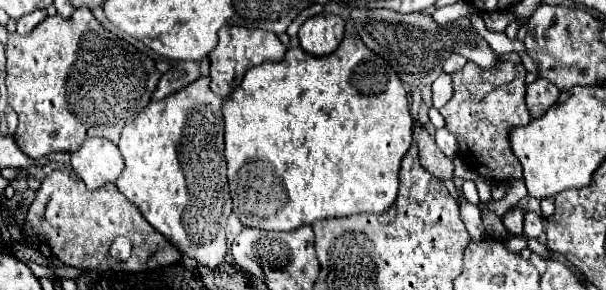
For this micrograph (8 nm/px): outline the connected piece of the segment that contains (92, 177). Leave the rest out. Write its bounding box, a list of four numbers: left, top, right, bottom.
[72,137,124,191]

